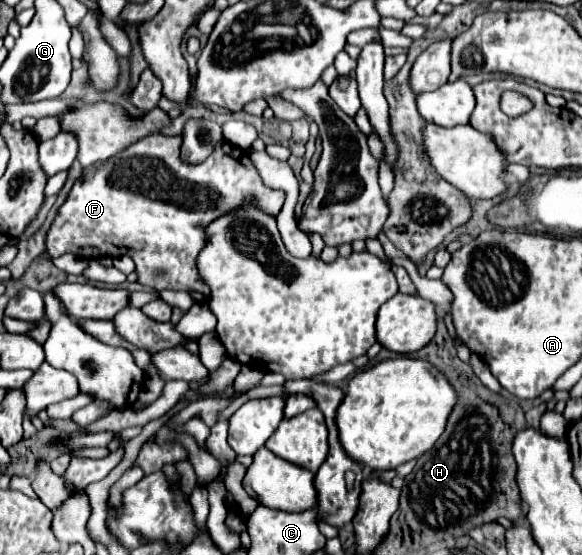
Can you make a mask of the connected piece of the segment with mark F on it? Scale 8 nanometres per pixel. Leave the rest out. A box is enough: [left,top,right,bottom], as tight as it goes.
[47,135,285,303]

